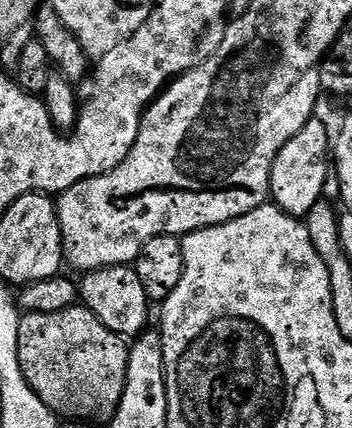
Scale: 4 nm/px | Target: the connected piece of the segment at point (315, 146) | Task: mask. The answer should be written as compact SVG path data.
M311 118L276 154L272 162L272 174L270 175L270 200L277 204L282 212L290 216L304 218L312 210L312 206L322 199L322 191L326 188L326 175L332 172L332 132L329 132L318 118Z

